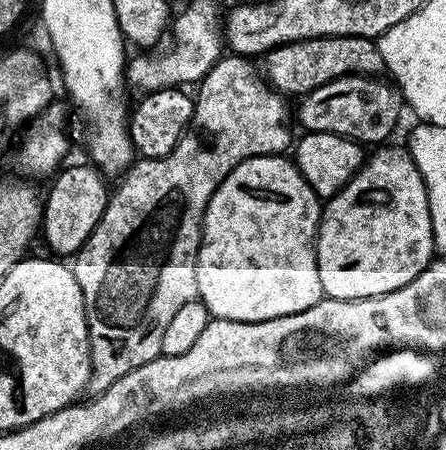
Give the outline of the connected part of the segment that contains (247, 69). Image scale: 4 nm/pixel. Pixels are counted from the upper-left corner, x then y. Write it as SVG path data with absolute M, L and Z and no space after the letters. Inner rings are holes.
M223 55L217 61L212 67L212 71L208 71L208 75L204 75L202 80L197 82L196 90L198 89L198 93L196 92L194 97L194 114L190 120L190 125L182 134L182 138L176 143L176 147L163 157L147 157L135 160L130 168L121 174L119 181L122 182L115 189L113 186L104 215L100 219L100 223L96 223L96 231L92 231L92 235L88 235L84 247L73 254L72 268L76 275L76 283L80 283L80 291L84 295L86 322L90 332L90 384L88 389L91 394L97 395L104 392L108 387L112 387L112 383L116 383L116 379L120 379L120 375L128 375L128 371L156 359L162 351L162 340L164 339L164 331L168 331L168 322L176 316L176 311L180 311L180 307L184 307L184 303L192 303L198 297L196 267L198 266L198 252L202 246L202 224L206 208L216 191L216 187L220 187L222 180L240 163L253 157L282 155L291 148L292 137L290 141L290 129L286 126L287 98L277 89L271 87L270 82L259 70L258 73L254 70L254 64L253 60L241 55Z

